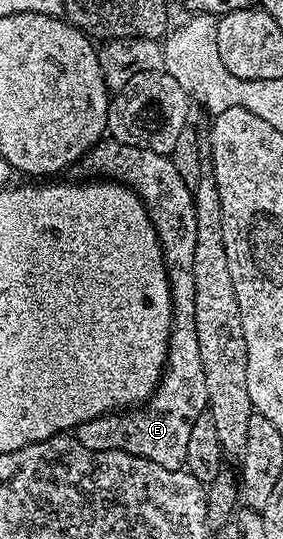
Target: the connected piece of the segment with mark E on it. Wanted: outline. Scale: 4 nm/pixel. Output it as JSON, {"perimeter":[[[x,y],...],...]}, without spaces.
{"perimeter":[[[107,137],[90,149],[85,158],[81,159],[80,166],[90,173],[87,175],[95,179],[122,183],[129,190],[133,190],[144,204],[162,249],[162,259],[166,262],[172,317],[168,365],[162,371],[162,378],[153,394],[137,408],[105,414],[80,424],[76,427],[76,436],[80,444],[84,444],[84,448],[123,450],[152,460],[152,464],[160,464],[160,468],[181,470],[186,465],[188,436],[192,433],[192,424],[196,424],[201,414],[207,413],[208,396],[194,319],[196,296],[192,272],[196,245],[194,196],[188,184],[184,184],[180,172],[176,172],[176,164],[172,164],[169,156],[152,152],[146,146],[124,144]]]}

